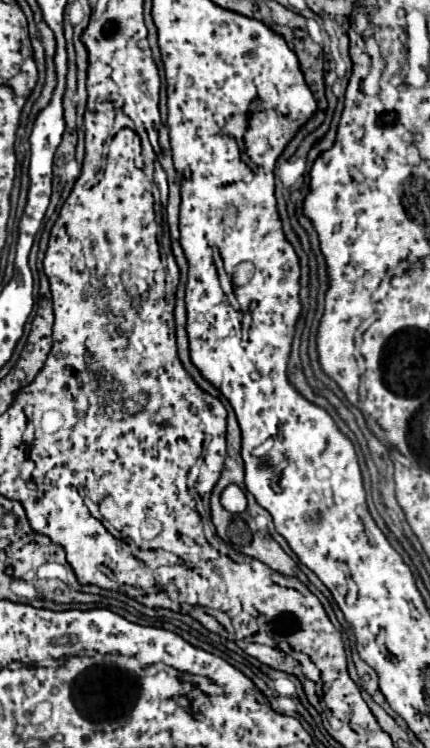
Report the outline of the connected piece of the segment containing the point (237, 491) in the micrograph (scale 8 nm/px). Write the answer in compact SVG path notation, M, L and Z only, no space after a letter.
M235 484L227 486L221 494L221 504L225 510L229 510L231 514L241 514L247 508L247 498L243 494L243 490Z

